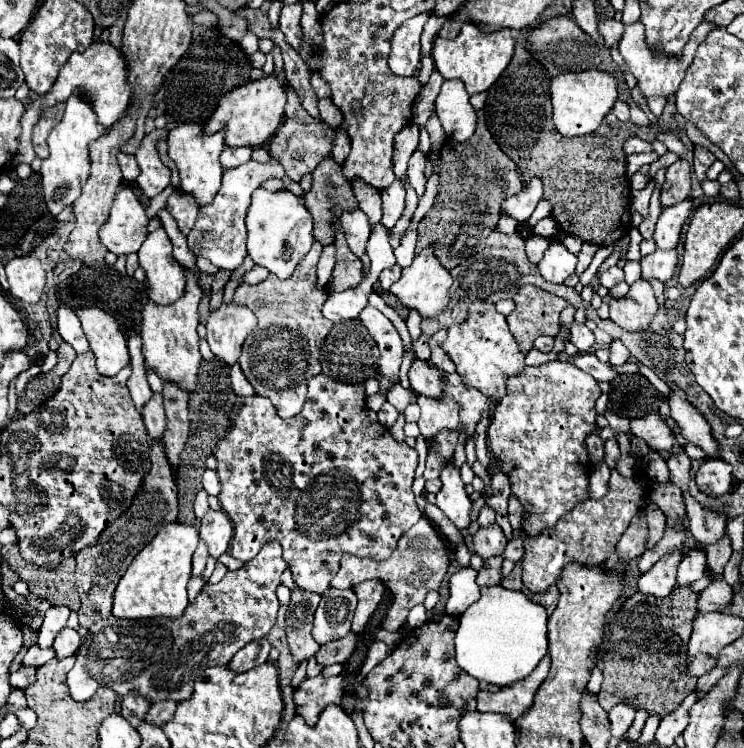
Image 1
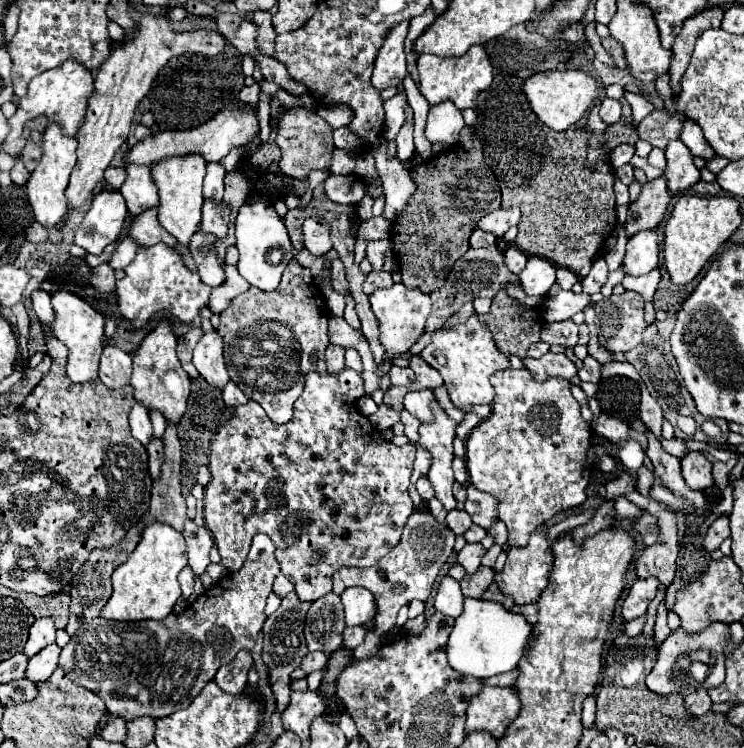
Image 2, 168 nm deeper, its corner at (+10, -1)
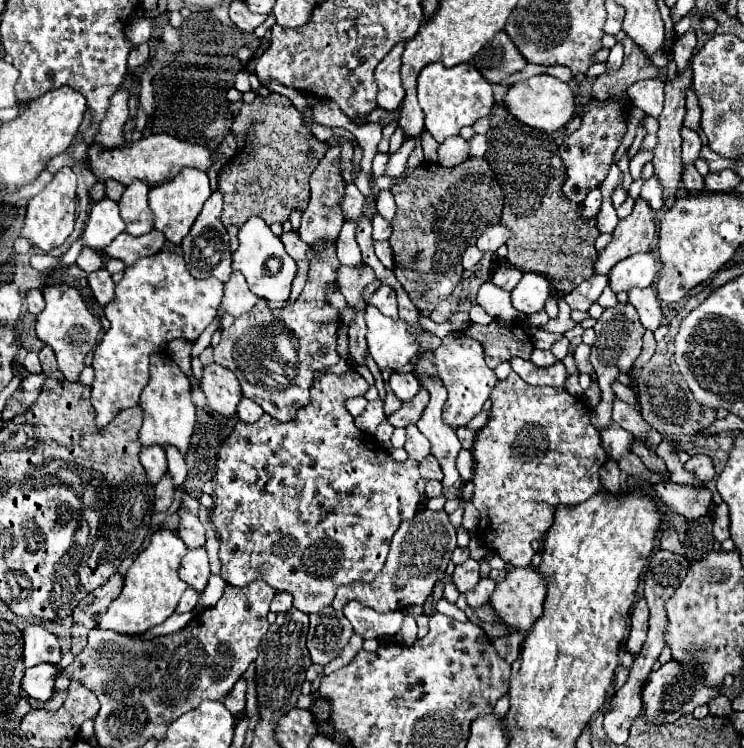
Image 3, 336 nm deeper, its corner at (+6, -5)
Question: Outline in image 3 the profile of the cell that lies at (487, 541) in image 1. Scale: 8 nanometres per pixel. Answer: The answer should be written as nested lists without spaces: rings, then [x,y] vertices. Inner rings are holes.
[[[468,559],[466,563],[458,565],[452,573],[452,583],[456,585],[456,589],[460,593],[466,593],[470,591],[476,583],[480,581],[480,575],[478,575],[478,561],[474,559]]]

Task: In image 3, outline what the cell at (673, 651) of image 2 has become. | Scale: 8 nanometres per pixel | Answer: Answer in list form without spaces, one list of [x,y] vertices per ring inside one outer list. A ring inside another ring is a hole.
[[[668,661],[666,665],[662,665],[656,673],[650,673],[644,689],[642,689],[642,705],[644,705],[644,719],[652,721],[654,725],[662,725],[662,723],[674,723],[676,719],[680,719],[686,713],[692,713],[694,707],[708,703],[710,699],[714,699],[718,695],[720,689],[712,689],[712,687],[704,687],[702,679],[692,675],[690,671],[684,671],[680,663],[676,661]]]

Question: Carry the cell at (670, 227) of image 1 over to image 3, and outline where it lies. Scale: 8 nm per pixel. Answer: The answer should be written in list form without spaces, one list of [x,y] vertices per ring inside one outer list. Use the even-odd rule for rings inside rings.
[[[636,253],[616,263],[608,273],[608,285],[614,293],[630,291],[634,287],[650,287],[656,277],[656,263],[652,253]]]

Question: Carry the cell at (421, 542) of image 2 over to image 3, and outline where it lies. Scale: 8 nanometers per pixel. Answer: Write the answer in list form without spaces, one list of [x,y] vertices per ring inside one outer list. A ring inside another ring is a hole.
[[[422,509],[416,513],[412,521],[404,521],[394,533],[386,565],[376,575],[376,579],[372,583],[350,583],[340,587],[336,591],[332,607],[342,609],[350,599],[356,599],[380,613],[400,611],[410,605],[424,605],[440,573],[446,571],[446,565],[454,549],[456,549],[456,529],[450,523],[448,515],[444,511]]]

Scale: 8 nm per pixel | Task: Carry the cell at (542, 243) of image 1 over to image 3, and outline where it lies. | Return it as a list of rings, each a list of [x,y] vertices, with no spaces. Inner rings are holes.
[[[502,265],[502,267],[498,267],[496,271],[494,271],[494,275],[492,275],[492,283],[494,285],[498,285],[500,289],[506,289],[506,291],[512,291],[512,287],[518,283],[522,279],[522,271],[520,269],[516,269],[516,267],[512,267],[512,265]]]

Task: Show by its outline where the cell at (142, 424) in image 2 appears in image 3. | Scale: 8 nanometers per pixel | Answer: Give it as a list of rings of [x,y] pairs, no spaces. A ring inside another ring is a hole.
[[[154,445],[154,447],[146,447],[140,453],[140,461],[142,467],[150,479],[150,485],[156,485],[160,481],[160,477],[164,477],[166,473],[166,453],[162,447]]]

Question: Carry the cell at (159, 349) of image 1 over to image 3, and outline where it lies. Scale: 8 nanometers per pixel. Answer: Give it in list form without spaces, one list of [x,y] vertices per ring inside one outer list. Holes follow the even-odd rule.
[[[166,355],[150,357],[150,381],[140,395],[140,407],[144,413],[144,423],[140,429],[140,445],[142,447],[158,445],[162,449],[172,445],[182,455],[186,455],[196,423],[196,407],[190,399],[190,385],[186,375]]]

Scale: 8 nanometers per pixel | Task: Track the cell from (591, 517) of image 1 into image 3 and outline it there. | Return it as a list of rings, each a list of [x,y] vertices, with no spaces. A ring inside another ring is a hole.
[[[514,567],[514,569],[508,569],[506,579],[496,585],[496,589],[490,597],[490,605],[494,607],[494,611],[498,613],[498,617],[506,625],[508,635],[512,635],[512,633],[524,635],[540,617],[544,597],[546,597],[546,579],[538,573],[538,569],[532,569],[532,567],[516,569]]]

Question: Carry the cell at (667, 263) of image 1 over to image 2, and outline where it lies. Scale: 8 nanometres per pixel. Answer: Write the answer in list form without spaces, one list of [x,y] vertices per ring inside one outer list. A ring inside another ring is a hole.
[[[656,267],[652,273],[646,273],[646,275],[640,275],[640,277],[632,277],[632,275],[626,275],[622,285],[624,289],[632,289],[636,293],[640,293],[644,297],[644,301],[652,301],[654,293],[656,293],[656,285],[660,283],[660,267]]]

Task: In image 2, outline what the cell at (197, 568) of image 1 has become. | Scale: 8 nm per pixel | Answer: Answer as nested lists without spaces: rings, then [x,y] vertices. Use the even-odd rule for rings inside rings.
[[[188,565],[180,571],[178,581],[180,581],[180,587],[182,587],[182,597],[188,599],[194,591],[194,573],[192,573],[192,569],[188,569]]]

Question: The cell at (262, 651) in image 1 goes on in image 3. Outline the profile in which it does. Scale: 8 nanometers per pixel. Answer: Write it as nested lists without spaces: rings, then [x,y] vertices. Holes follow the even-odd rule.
[[[240,679],[234,689],[226,695],[224,699],[224,705],[226,709],[232,713],[232,715],[240,715],[244,711],[244,695],[246,695],[246,681]]]

